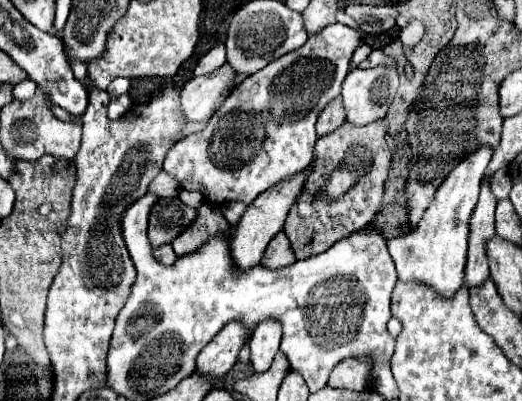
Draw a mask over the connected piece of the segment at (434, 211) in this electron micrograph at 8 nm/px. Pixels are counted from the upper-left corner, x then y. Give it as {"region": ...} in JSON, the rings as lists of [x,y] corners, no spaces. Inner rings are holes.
{"region":[[[488,145],[478,147],[468,157],[464,157],[438,187],[418,227],[408,235],[400,235],[388,241],[388,251],[396,263],[396,271],[402,281],[428,285],[446,299],[454,297],[454,293],[464,285],[468,219],[476,207],[480,181],[484,177],[484,169],[490,163],[490,157],[492,157],[492,147]]]}

